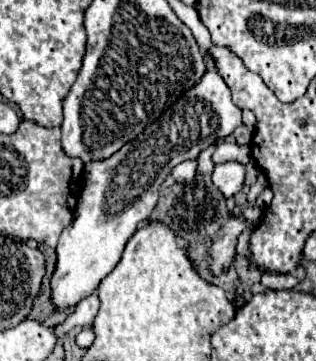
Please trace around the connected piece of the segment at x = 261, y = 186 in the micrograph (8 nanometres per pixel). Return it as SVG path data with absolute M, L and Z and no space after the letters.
M260 173L258 179L256 179L256 183L254 183L254 185L250 187L250 191L248 191L248 203L252 205L252 203L256 201L256 197L258 197L266 187L268 187L268 179L266 179L264 173Z

